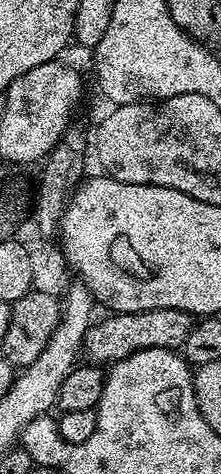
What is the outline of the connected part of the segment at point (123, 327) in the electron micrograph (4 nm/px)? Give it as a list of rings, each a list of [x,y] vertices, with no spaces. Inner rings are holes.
[[[171,307],[139,311],[138,313],[113,313],[105,316],[109,317],[103,318],[102,321],[94,320],[90,324],[83,344],[84,356],[98,367],[122,361],[135,355],[135,351],[144,349],[184,350],[187,335],[191,335],[191,327],[195,320],[194,314]]]

